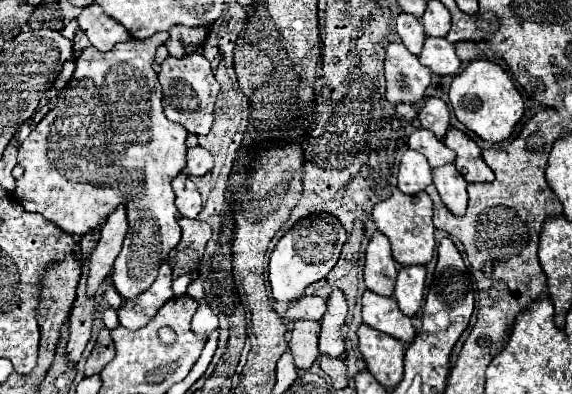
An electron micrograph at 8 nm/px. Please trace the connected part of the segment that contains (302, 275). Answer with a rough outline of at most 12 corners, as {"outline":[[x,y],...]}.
{"outline":[[327,212],[301,218],[277,242],[269,280],[295,302],[325,278],[347,240]]}

